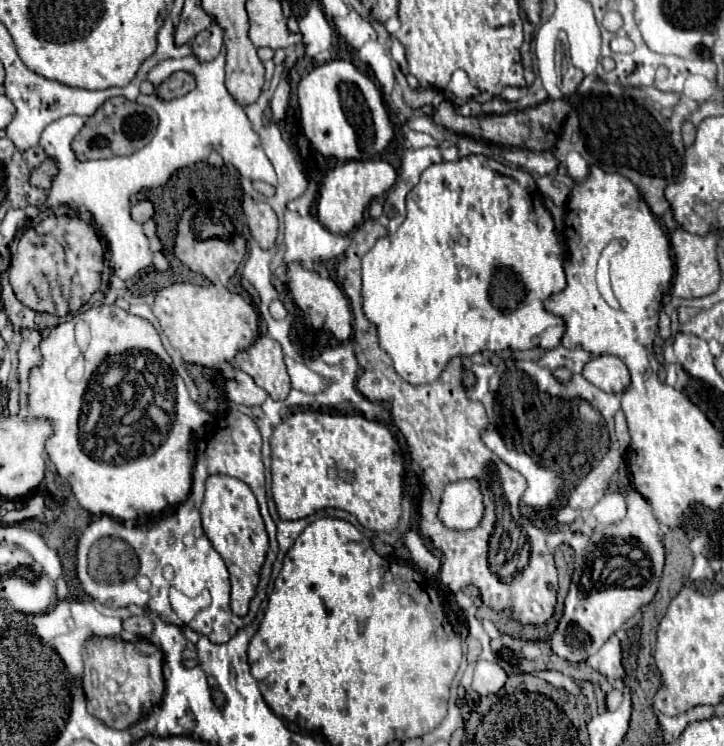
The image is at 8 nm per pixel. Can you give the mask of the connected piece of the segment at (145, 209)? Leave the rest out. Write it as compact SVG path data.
M142 200L142 202L136 202L134 206L132 206L132 218L136 220L136 222L146 222L146 220L150 220L154 216L154 208L152 208L152 204L148 202L148 200Z

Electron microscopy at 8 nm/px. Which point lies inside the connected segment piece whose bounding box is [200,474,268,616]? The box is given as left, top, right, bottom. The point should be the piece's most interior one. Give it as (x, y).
(230, 517)

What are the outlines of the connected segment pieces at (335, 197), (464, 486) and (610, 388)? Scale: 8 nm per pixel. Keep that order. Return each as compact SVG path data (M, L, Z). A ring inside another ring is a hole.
M348 160L328 172L324 186L320 188L318 196L318 220L328 226L334 234L348 234L354 226L362 222L364 208L370 204L372 198L382 196L388 192L396 182L396 170L384 160L370 160L370 162L356 162Z
M458 480L444 488L440 520L454 530L470 530L480 524L484 514L482 494L476 480Z
M598 356L584 366L584 378L608 394L622 394L630 386L630 372L618 356Z

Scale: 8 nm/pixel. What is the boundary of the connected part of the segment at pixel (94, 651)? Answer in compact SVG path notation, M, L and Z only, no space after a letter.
M90 638L84 654L84 692L88 712L106 726L122 730L136 724L164 696L162 650L146 640L116 642L112 638Z

